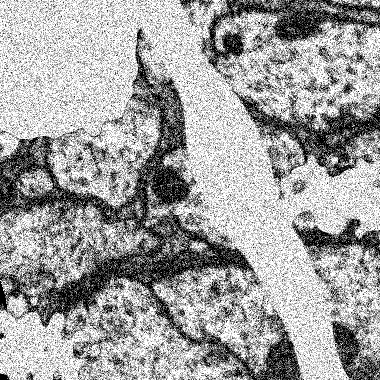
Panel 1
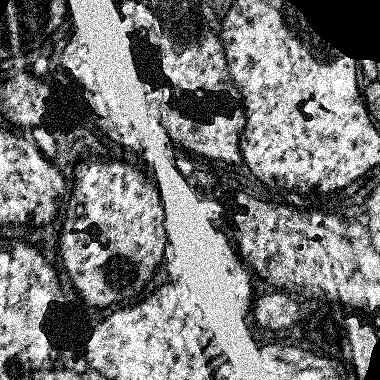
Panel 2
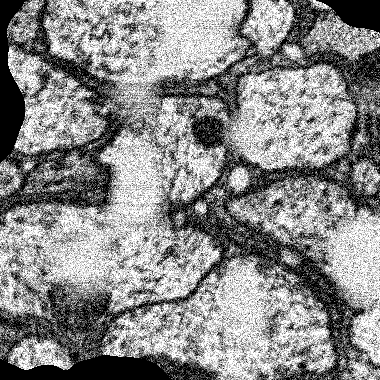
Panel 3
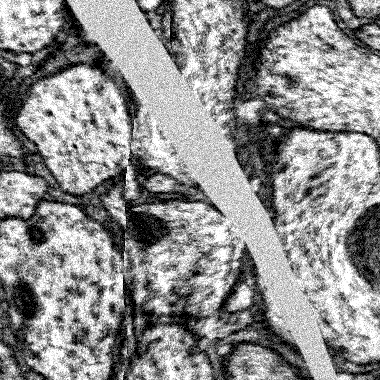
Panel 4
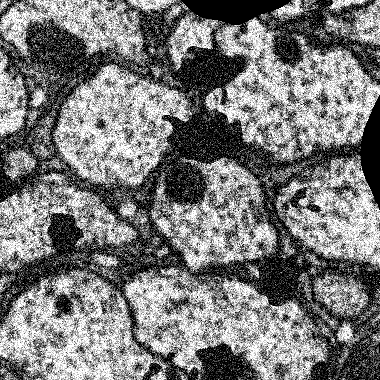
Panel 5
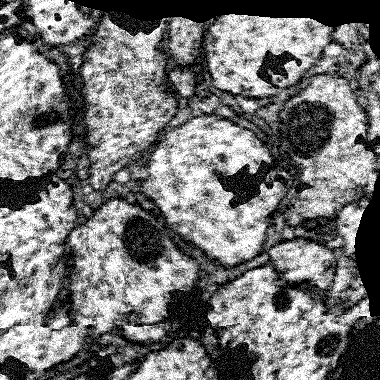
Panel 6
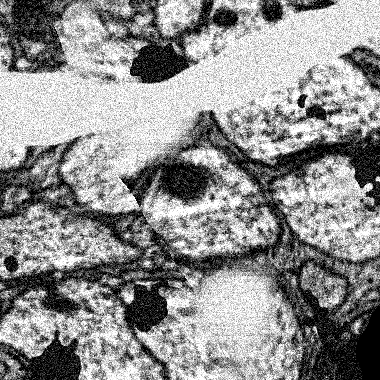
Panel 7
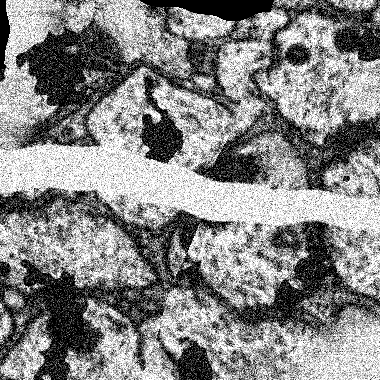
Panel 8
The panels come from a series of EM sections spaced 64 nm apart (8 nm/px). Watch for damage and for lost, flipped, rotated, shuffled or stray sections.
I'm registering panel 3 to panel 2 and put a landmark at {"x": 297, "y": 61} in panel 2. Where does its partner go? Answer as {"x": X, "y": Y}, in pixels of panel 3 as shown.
{"x": 191, "y": 351}

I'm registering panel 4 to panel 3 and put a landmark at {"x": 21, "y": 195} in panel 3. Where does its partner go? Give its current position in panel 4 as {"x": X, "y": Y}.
{"x": 264, "y": 335}

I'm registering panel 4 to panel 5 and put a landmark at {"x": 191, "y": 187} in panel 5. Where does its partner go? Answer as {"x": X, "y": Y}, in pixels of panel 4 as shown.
{"x": 154, "y": 234}

